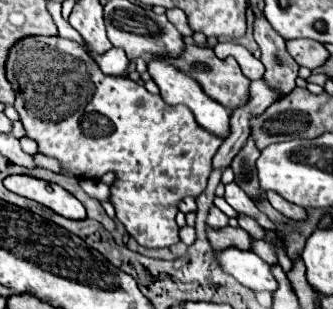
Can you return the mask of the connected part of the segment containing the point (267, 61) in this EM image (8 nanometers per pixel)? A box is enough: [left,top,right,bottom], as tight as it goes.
[253,16,299,98]

